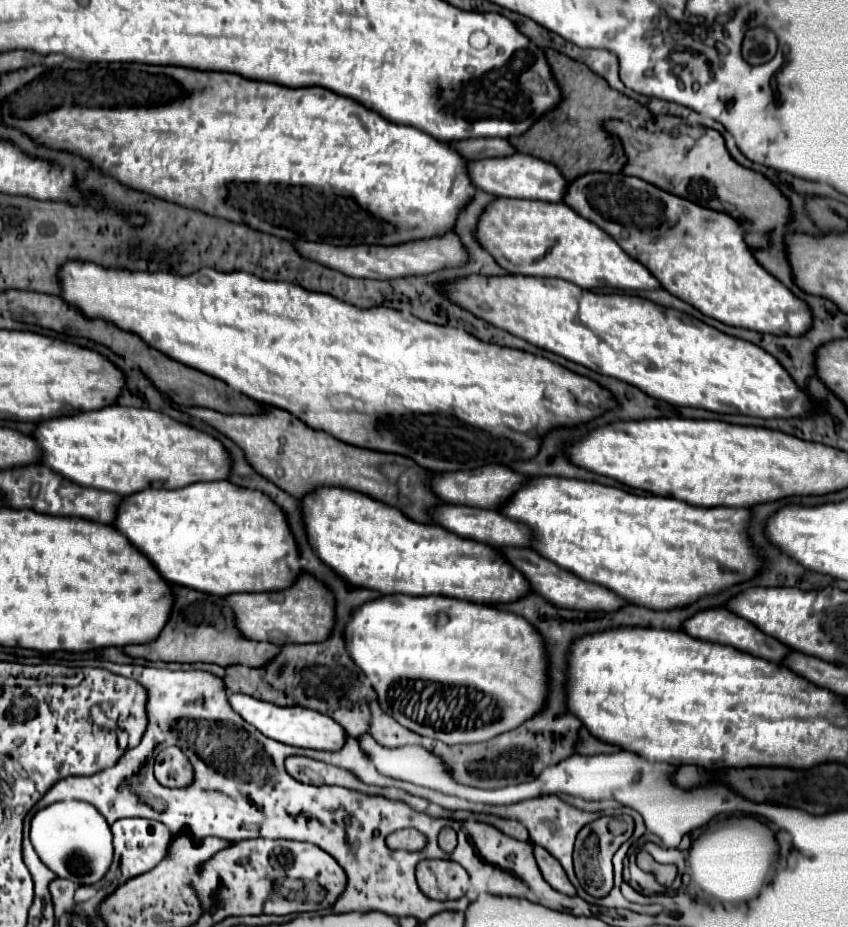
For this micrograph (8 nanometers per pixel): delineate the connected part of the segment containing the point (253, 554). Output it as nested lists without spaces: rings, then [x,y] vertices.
[[[228,480],[194,482],[178,490],[148,488],[128,494],[116,508],[116,516],[110,526],[126,536],[138,552],[150,558],[164,580],[214,596],[226,596],[234,592],[270,592],[278,588],[284,590],[300,574],[296,542],[288,530],[282,510],[266,494],[234,486]]]

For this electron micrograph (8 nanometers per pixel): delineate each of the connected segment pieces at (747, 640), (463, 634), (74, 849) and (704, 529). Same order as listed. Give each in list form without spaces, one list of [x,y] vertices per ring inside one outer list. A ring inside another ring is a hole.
[[[708,608],[708,610],[696,612],[694,616],[690,616],[688,620],[682,622],[682,630],[686,634],[690,634],[692,638],[714,642],[714,644],[734,646],[736,650],[742,650],[742,652],[748,652],[752,656],[758,656],[758,658],[764,658],[764,660],[772,660],[772,662],[780,662],[790,652],[788,646],[784,646],[776,638],[760,632],[754,624],[748,624],[744,618],[738,618],[736,614],[730,614],[724,608]]]
[[[386,594],[382,598],[364,602],[362,606],[354,608],[352,614],[350,614],[350,620],[346,622],[344,636],[346,636],[346,652],[350,654],[354,664],[364,672],[364,676],[368,678],[372,688],[376,690],[380,708],[386,714],[390,714],[396,722],[406,726],[408,730],[412,730],[420,736],[436,738],[444,744],[484,742],[484,740],[490,740],[490,738],[494,738],[502,732],[508,732],[508,730],[520,726],[522,722],[526,722],[526,718],[532,718],[538,712],[538,706],[542,706],[542,702],[546,698],[546,656],[544,656],[544,644],[542,644],[540,634],[522,616],[516,616],[512,612],[502,612],[502,610],[496,610],[492,606],[486,606],[486,604],[476,604],[476,602],[466,602],[466,600],[446,598],[446,596]],[[440,614],[448,616],[448,622],[442,624],[442,626],[438,626],[438,616]]]
[[[66,798],[36,812],[32,818],[30,840],[36,854],[56,876],[76,884],[96,884],[112,866],[114,844],[110,826],[98,808],[82,800]]]
[[[530,476],[498,510],[530,530],[530,548],[540,556],[586,582],[612,590],[626,602],[650,606],[652,610],[686,606],[704,594],[750,580],[760,570],[760,558],[746,538],[748,508],[702,508],[676,498],[636,496],[598,482]]]

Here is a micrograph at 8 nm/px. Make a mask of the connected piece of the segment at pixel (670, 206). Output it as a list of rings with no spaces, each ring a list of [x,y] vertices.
[[[600,172],[574,180],[566,204],[610,232],[622,250],[644,264],[670,294],[718,322],[790,336],[802,336],[814,324],[810,306],[758,264],[744,242],[746,228],[724,212],[706,210],[640,178]]]

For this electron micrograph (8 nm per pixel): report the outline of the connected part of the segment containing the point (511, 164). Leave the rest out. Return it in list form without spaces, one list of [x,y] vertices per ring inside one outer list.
[[[512,154],[510,158],[486,158],[482,162],[468,162],[468,172],[472,184],[504,198],[526,198],[526,200],[544,200],[544,202],[564,202],[568,192],[568,182],[560,170],[550,162],[544,162],[526,154]]]

